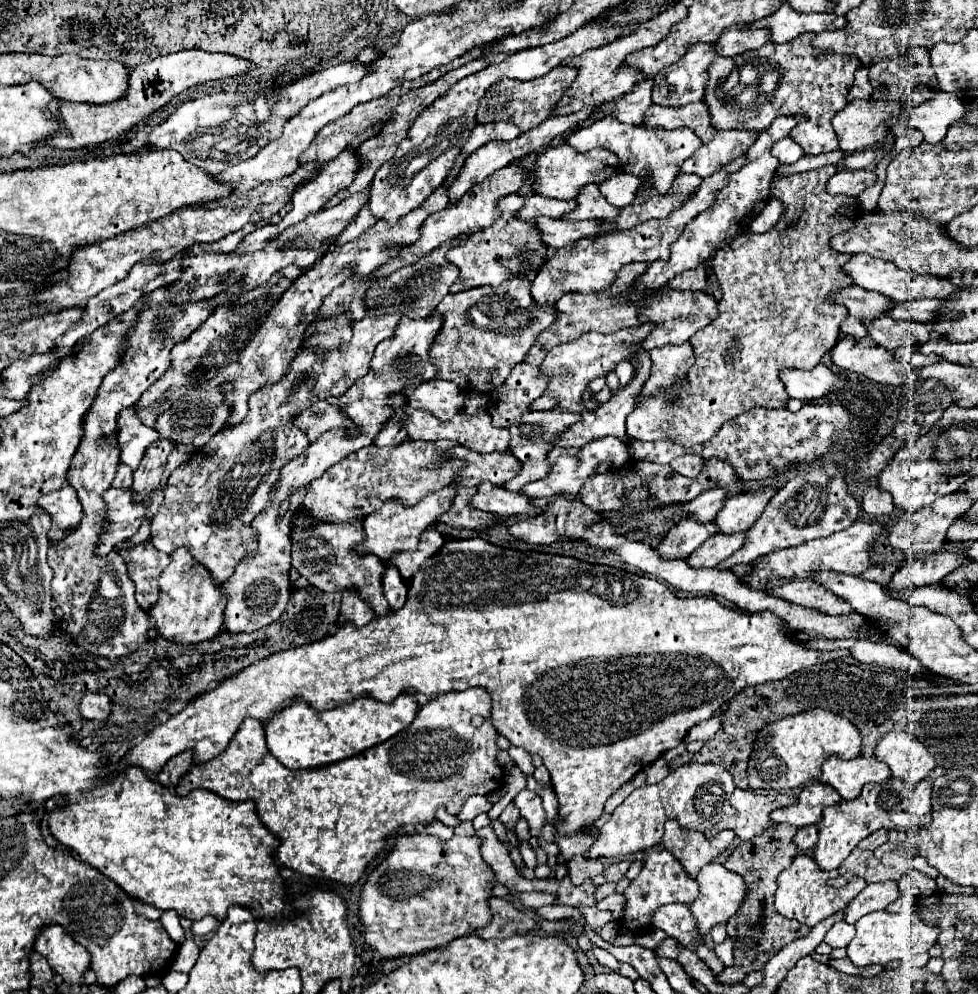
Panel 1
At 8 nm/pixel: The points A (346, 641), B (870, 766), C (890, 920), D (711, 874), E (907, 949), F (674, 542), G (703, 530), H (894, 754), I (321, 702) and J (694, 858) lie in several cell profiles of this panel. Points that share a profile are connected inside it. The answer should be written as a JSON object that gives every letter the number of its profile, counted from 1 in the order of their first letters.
{"A":1,"B":2,"C":3,"D":4,"E":3,"F":5,"G":5,"H":6,"I":1,"J":7}

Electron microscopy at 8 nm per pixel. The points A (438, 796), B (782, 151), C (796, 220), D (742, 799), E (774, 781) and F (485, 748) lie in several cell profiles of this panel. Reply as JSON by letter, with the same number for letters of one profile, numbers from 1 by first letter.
{"A":1,"B":2,"C":3,"D":4,"E":5,"F":1}

